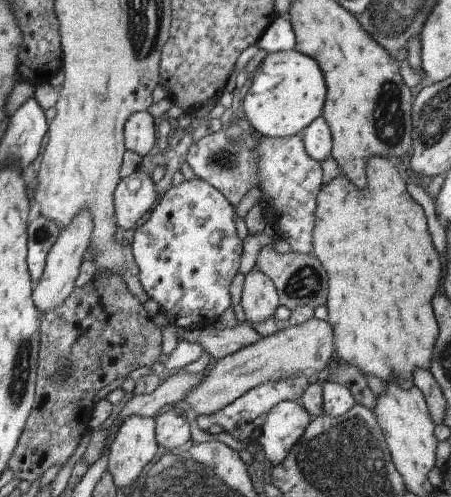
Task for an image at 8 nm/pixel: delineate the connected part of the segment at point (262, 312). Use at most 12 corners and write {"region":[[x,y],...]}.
{"region":[[256,264],[244,275],[240,300],[248,326],[279,306],[271,278]]}

